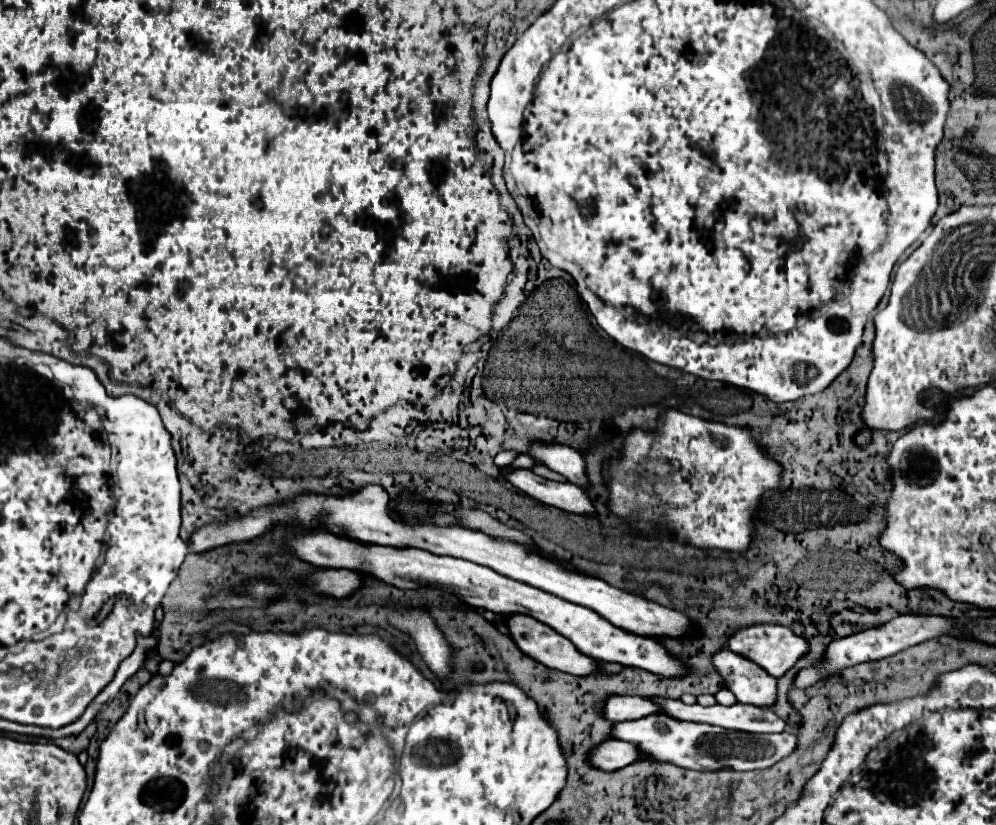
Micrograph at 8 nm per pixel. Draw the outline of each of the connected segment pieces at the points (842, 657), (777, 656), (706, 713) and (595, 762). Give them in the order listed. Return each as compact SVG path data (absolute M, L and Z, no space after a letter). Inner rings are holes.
M901 614L901 616L889 620L883 626L875 626L875 628L869 628L865 632L857 632L857 634L847 636L847 638L833 640L825 648L823 660L819 664L803 668L803 670L797 672L797 676L793 680L793 688L809 688L809 686L817 684L819 680L825 680L825 678L837 674L839 670L857 666L861 662L881 660L881 658L893 656L893 654L897 654L897 652L901 652L905 648L911 648L915 644L921 644L925 640L931 640L931 638L937 638L937 636L943 636L943 634L949 634L949 632L951 632L951 618L947 618L947 616L935 616L935 614Z
M757 624L757 626L749 626L749 628L741 628L737 630L727 646L737 652L737 654L745 654L749 656L751 660L755 660L761 668L765 668L771 676L779 678L783 676L807 650L809 650L809 644L807 640L803 640L801 636L793 634L789 628L785 626L777 626L777 624Z
M651 698L653 704L665 704L665 714L677 720L687 720L687 722L705 722L729 730L743 730L743 732L783 732L785 730L785 720L779 718L777 714L749 706L749 704L733 704L733 706L687 706L681 700L665 700L665 698Z
M605 740L593 746L593 750L587 754L589 764L599 770L619 770L643 758L645 756L633 744L621 740Z

